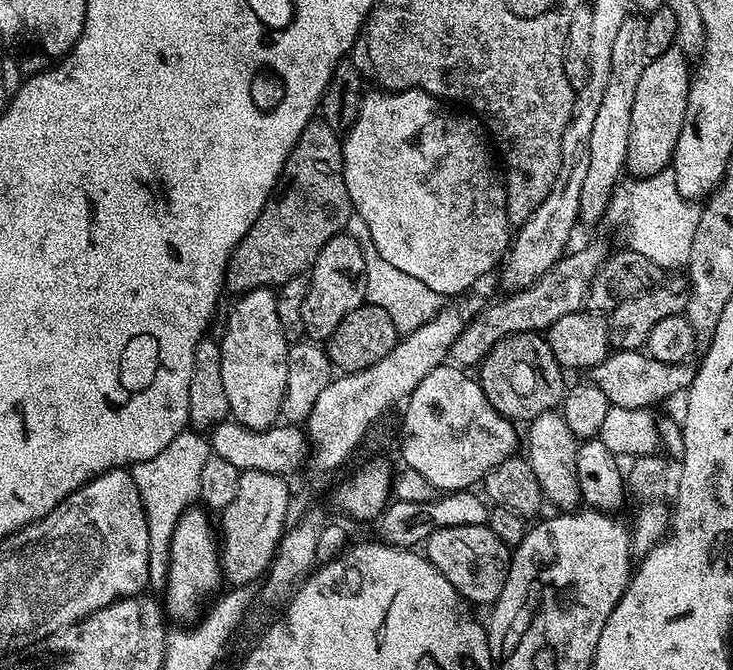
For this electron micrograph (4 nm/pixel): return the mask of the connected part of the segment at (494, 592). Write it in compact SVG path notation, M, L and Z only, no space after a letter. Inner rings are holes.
M487 523L480 525L450 525L437 527L428 536L428 560L447 580L456 587L465 601L473 605L496 603L504 581L510 571L509 545L493 534Z

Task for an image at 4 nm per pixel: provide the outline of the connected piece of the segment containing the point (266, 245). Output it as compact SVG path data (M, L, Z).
M313 118L289 150L280 179L263 210L236 243L224 274L227 291L243 294L254 288L279 286L291 276L307 273L316 253L333 235L331 220L345 204L341 137L324 119Z

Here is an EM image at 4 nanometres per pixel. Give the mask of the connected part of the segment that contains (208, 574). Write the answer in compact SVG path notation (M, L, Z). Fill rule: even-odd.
M196 506L189 507L174 526L174 534L168 547L168 579L162 584L164 604L168 607L169 617L190 615L207 592L221 587L218 540L214 535L213 525L212 528L208 525L209 513L204 512L199 512Z

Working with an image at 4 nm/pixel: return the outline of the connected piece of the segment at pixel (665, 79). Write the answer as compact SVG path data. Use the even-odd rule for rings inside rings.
M673 46L667 48L662 54L651 57L645 63L642 70L642 78L638 78L638 90L634 90L634 106L630 110L630 146L626 146L626 162L624 163L627 175L632 175L632 178L648 177L658 174L660 171L667 169L671 165L672 158L676 154L676 147L678 146L678 134L682 130L682 122L686 114L686 102L688 101L688 86L690 83L690 64L688 68L689 57L685 55L679 47Z

